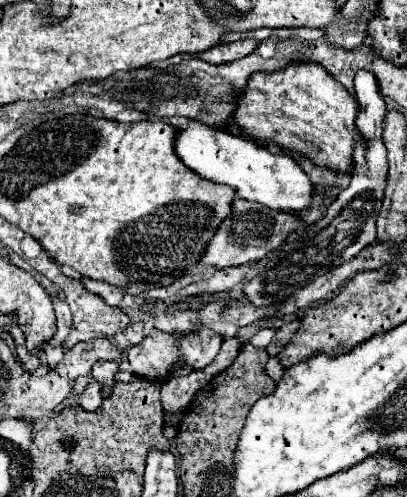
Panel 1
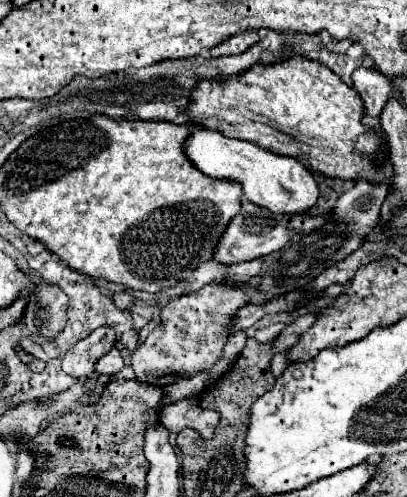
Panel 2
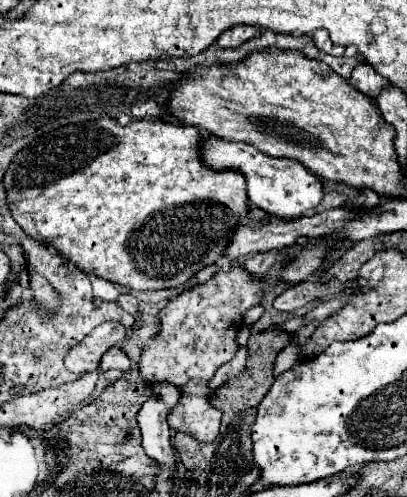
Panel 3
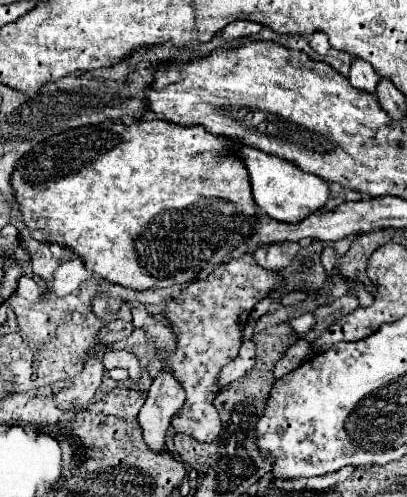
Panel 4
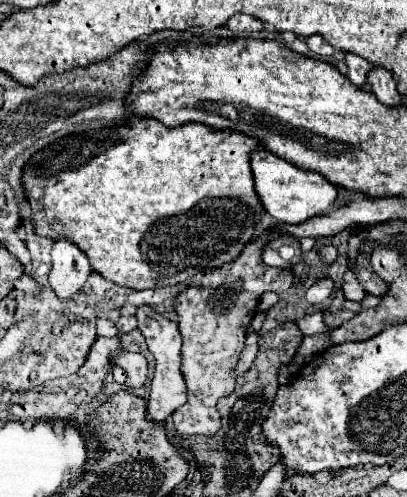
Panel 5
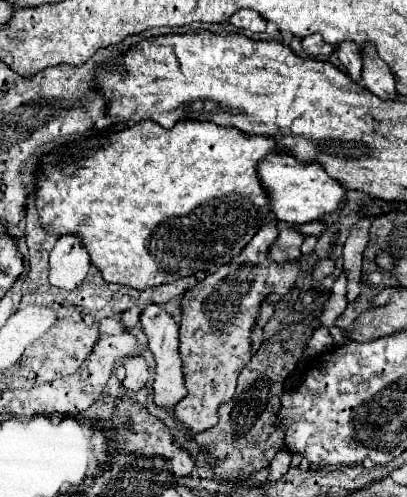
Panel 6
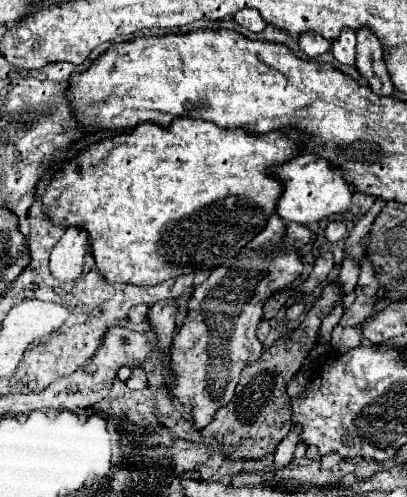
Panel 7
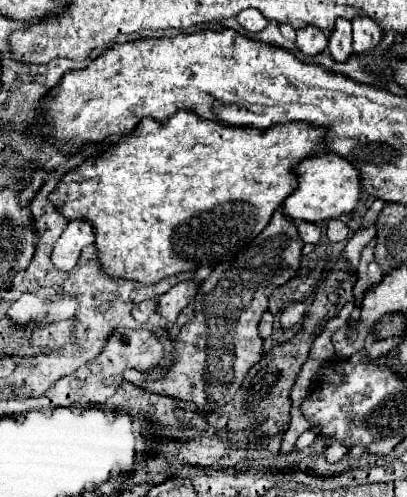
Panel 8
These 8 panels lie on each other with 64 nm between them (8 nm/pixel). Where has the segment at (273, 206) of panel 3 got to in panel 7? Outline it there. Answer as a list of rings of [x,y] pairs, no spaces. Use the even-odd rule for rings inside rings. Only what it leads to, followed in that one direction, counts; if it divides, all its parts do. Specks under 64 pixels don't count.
[[[300,154],[294,160],[286,162],[282,168],[276,168],[274,172],[284,182],[284,194],[280,196],[276,212],[286,222],[292,220],[310,226],[332,214],[344,214],[352,204],[354,188],[344,178],[344,170],[332,166],[332,162],[324,160],[322,156]]]

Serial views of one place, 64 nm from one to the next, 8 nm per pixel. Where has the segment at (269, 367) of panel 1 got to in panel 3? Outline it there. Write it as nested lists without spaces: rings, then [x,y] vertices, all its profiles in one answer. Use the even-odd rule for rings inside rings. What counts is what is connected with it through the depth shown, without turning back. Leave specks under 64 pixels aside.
[[[290,344],[290,346],[286,346],[280,354],[278,354],[278,358],[276,358],[276,362],[274,362],[274,376],[280,376],[284,370],[288,370],[288,368],[292,368],[296,362],[300,362],[300,360],[304,360],[302,356],[300,356],[300,344]]]

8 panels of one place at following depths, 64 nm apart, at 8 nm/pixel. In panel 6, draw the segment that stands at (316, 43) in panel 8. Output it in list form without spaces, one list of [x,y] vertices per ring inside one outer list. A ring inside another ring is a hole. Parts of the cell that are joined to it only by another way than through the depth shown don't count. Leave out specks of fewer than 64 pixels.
[[[310,34],[310,36],[302,38],[302,48],[310,56],[328,56],[334,52],[334,48],[330,44],[326,44],[320,34]]]

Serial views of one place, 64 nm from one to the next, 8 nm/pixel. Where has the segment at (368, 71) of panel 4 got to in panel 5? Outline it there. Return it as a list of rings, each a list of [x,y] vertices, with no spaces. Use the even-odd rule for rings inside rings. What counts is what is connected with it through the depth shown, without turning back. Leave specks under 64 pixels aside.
[[[344,52],[344,62],[348,66],[348,78],[356,86],[366,84],[366,72],[370,70],[370,62],[364,60],[362,56],[356,56],[352,52]]]

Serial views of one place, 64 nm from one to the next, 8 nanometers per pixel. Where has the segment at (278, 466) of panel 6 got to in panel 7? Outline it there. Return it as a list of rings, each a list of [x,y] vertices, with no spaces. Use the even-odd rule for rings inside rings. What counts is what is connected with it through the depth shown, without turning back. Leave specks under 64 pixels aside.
[[[292,428],[288,432],[288,436],[278,444],[276,452],[274,452],[274,464],[276,466],[286,466],[290,460],[292,460],[292,454],[294,454],[294,448],[296,448],[296,428]]]

